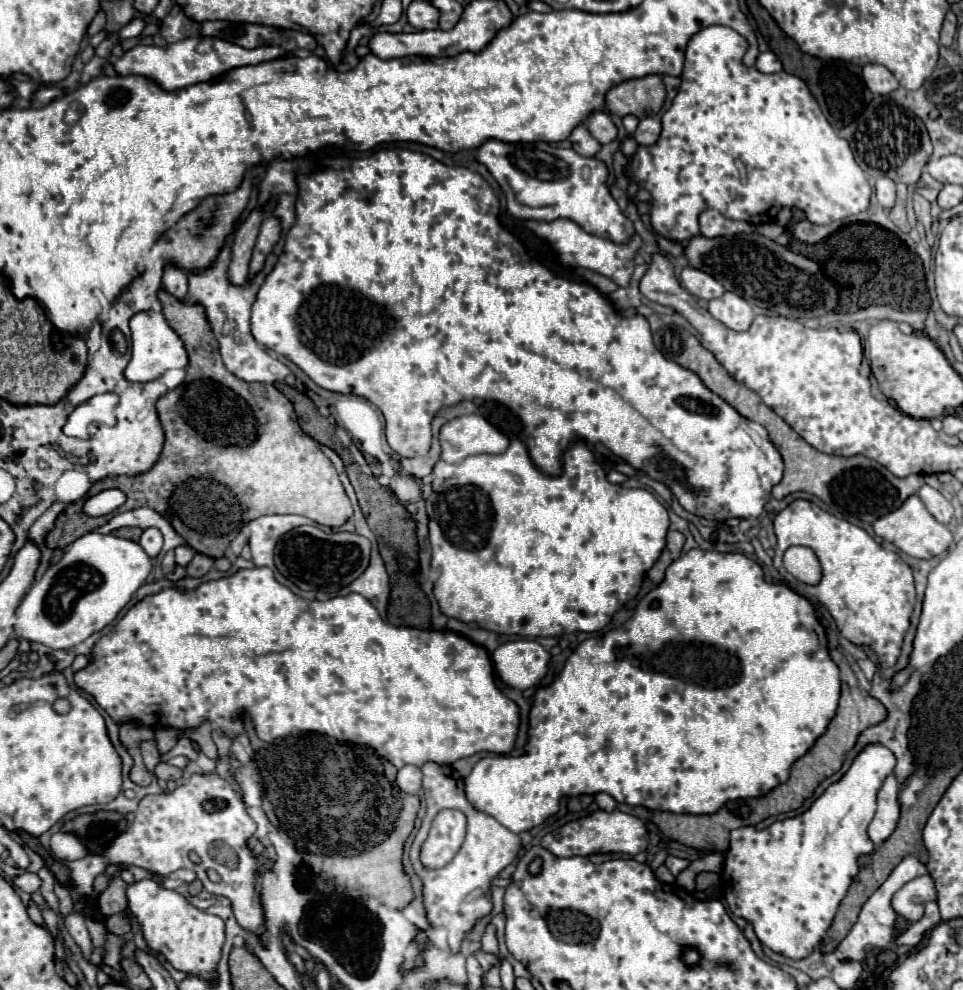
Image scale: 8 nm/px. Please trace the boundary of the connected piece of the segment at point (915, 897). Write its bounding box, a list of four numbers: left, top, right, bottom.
[893,875,937,923]

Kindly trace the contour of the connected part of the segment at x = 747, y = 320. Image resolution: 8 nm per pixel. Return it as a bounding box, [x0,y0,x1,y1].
[709,291,755,331]

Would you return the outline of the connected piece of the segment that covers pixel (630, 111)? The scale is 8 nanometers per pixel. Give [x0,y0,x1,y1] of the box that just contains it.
[607,75,665,117]

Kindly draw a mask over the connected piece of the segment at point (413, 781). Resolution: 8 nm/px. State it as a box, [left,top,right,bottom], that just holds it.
[397,765,423,795]

